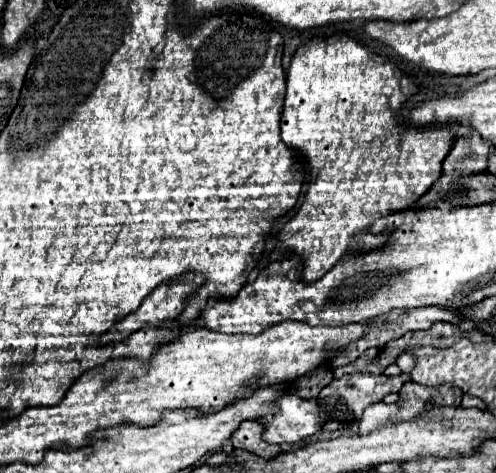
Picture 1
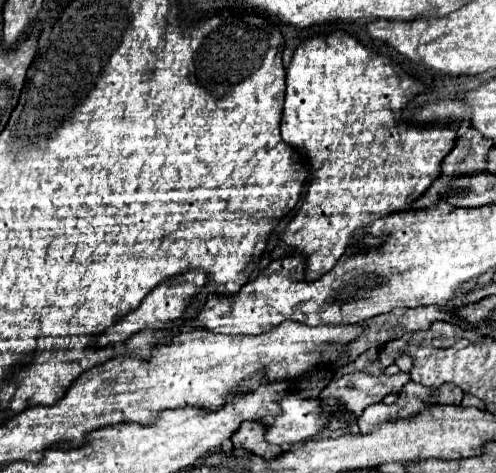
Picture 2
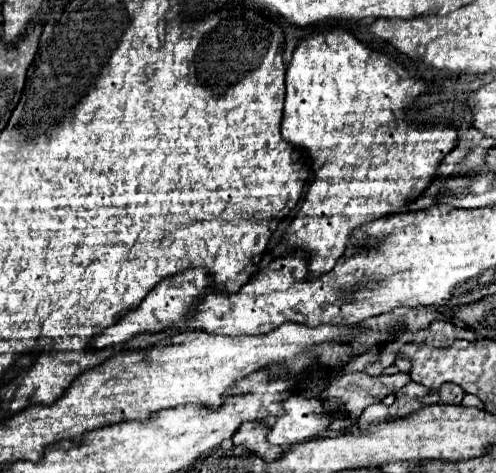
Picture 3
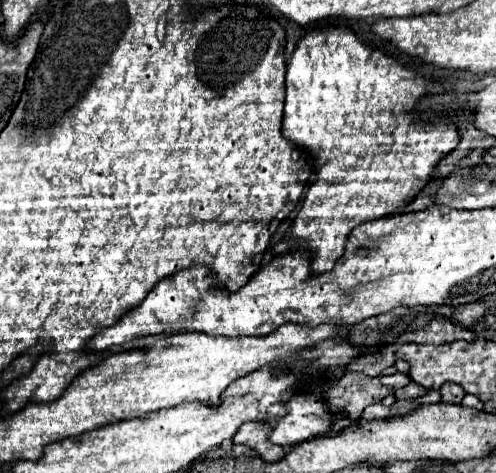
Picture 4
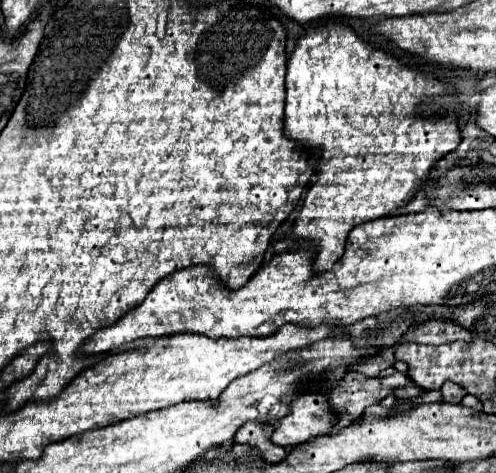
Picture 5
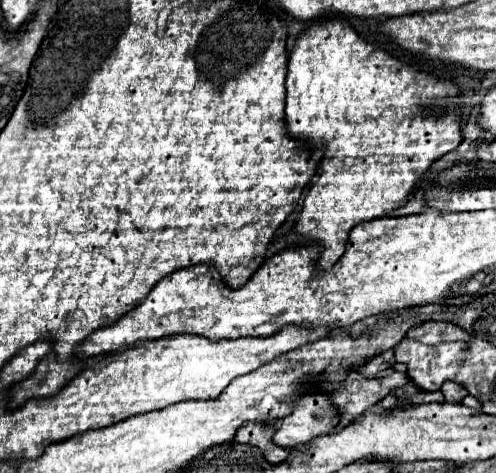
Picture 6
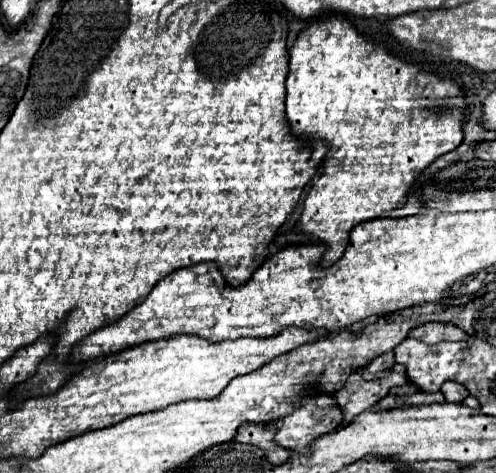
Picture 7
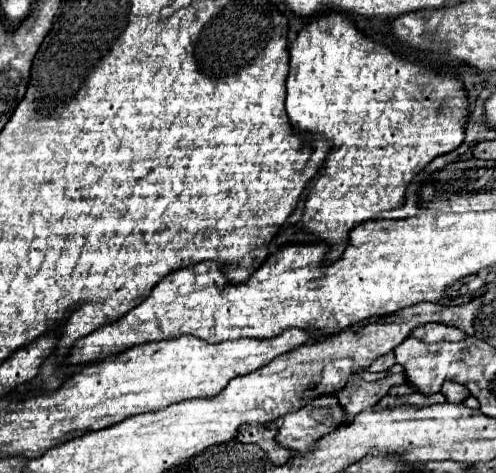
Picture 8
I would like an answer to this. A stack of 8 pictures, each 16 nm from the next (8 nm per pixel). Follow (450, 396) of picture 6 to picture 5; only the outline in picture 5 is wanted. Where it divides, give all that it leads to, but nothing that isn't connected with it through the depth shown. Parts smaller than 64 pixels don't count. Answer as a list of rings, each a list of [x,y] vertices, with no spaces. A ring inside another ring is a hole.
[[[446,382],[440,389],[443,401],[448,403],[461,403],[462,398],[468,394],[460,384],[454,384],[454,382]]]

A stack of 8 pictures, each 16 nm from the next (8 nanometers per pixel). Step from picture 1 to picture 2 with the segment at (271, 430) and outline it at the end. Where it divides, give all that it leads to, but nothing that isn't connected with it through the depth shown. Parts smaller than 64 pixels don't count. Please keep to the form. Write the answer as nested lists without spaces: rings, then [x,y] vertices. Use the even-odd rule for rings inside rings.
[[[290,394],[280,402],[280,406],[282,414],[274,418],[266,432],[266,440],[270,444],[288,446],[304,442],[328,426],[328,420],[320,412],[318,398],[302,398],[298,394]]]

